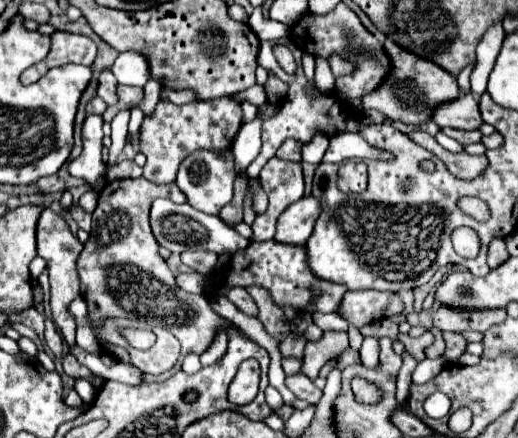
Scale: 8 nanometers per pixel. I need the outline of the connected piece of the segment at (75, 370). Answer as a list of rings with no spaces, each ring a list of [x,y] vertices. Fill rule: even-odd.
[[[67,351],[65,357],[63,357],[63,371],[65,371],[69,377],[83,377],[83,379],[87,379],[87,381],[93,381],[97,389],[101,389],[101,385],[103,385],[103,379],[97,377],[93,371],[89,371],[85,365],[81,365],[71,351]]]

